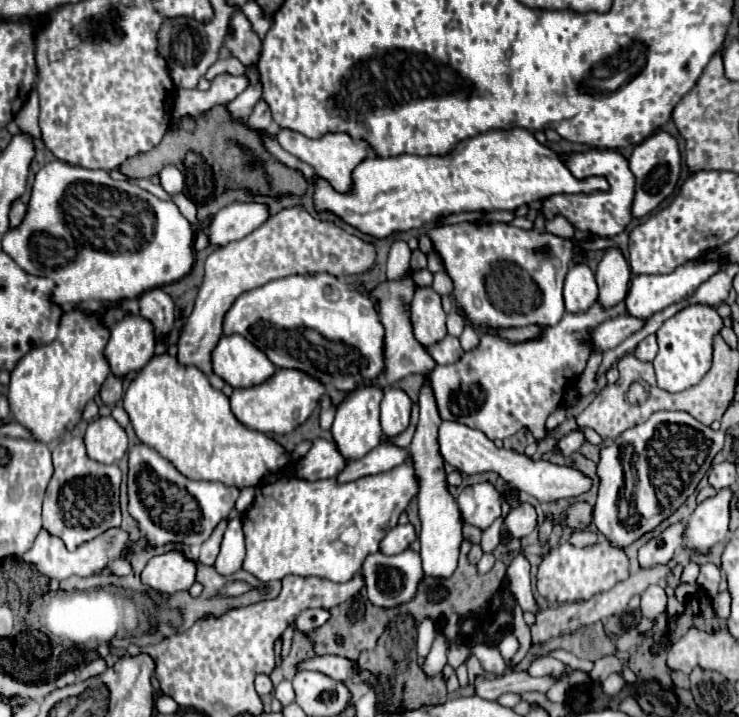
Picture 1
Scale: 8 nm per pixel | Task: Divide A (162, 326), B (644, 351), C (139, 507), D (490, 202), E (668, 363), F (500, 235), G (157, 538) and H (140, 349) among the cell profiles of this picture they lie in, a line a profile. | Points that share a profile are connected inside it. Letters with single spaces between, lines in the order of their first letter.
A
B
C G
D
E
F
H

